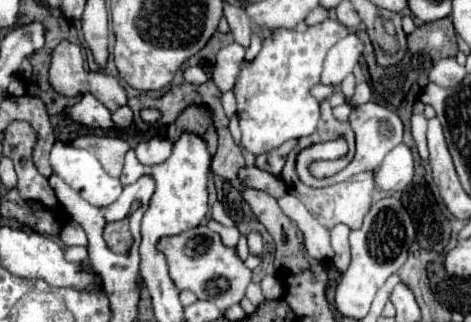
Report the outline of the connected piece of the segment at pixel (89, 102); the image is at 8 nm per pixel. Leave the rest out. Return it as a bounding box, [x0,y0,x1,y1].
[66,93,112,129]

